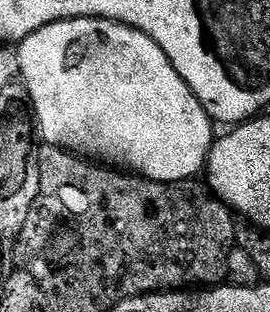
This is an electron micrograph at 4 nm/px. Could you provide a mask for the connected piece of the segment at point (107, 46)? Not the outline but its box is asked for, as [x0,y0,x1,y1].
[16,18,216,182]

